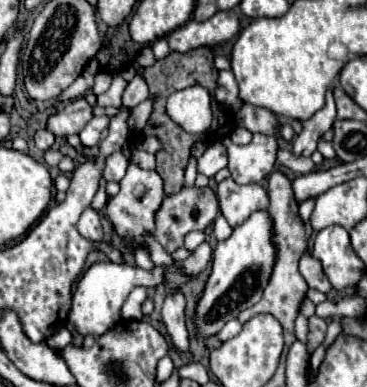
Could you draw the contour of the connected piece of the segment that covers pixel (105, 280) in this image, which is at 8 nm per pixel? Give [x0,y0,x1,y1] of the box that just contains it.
[70,261,166,335]

